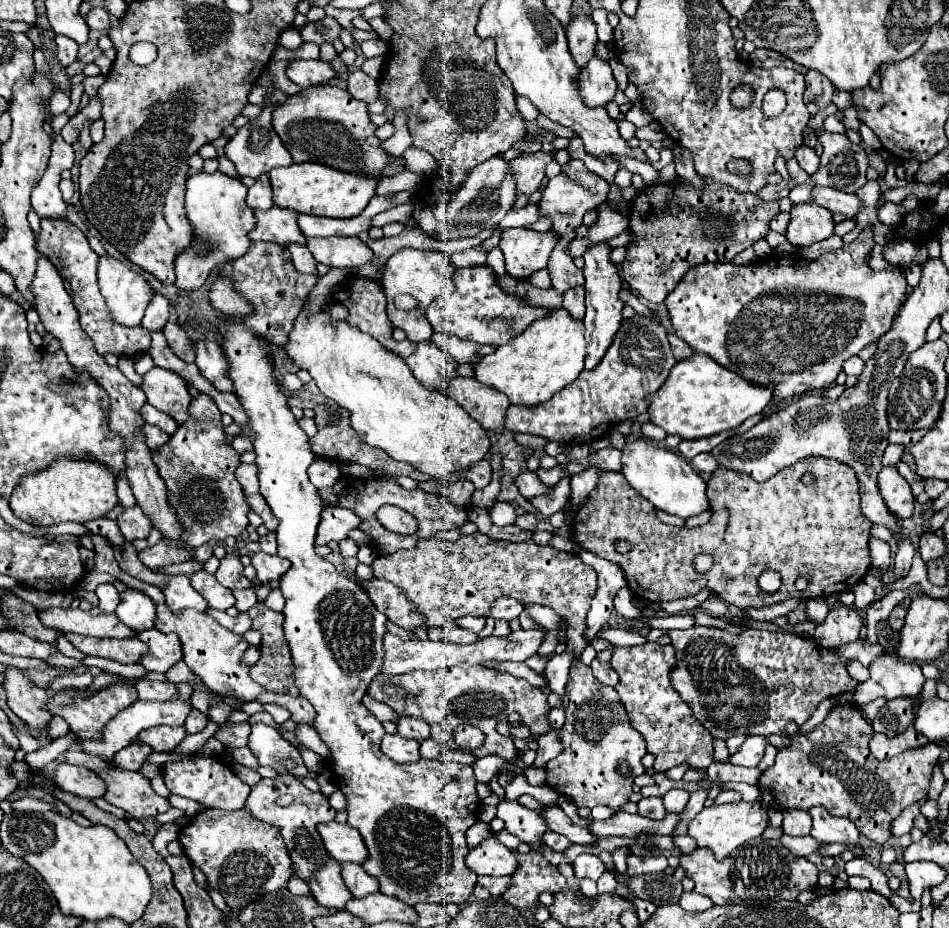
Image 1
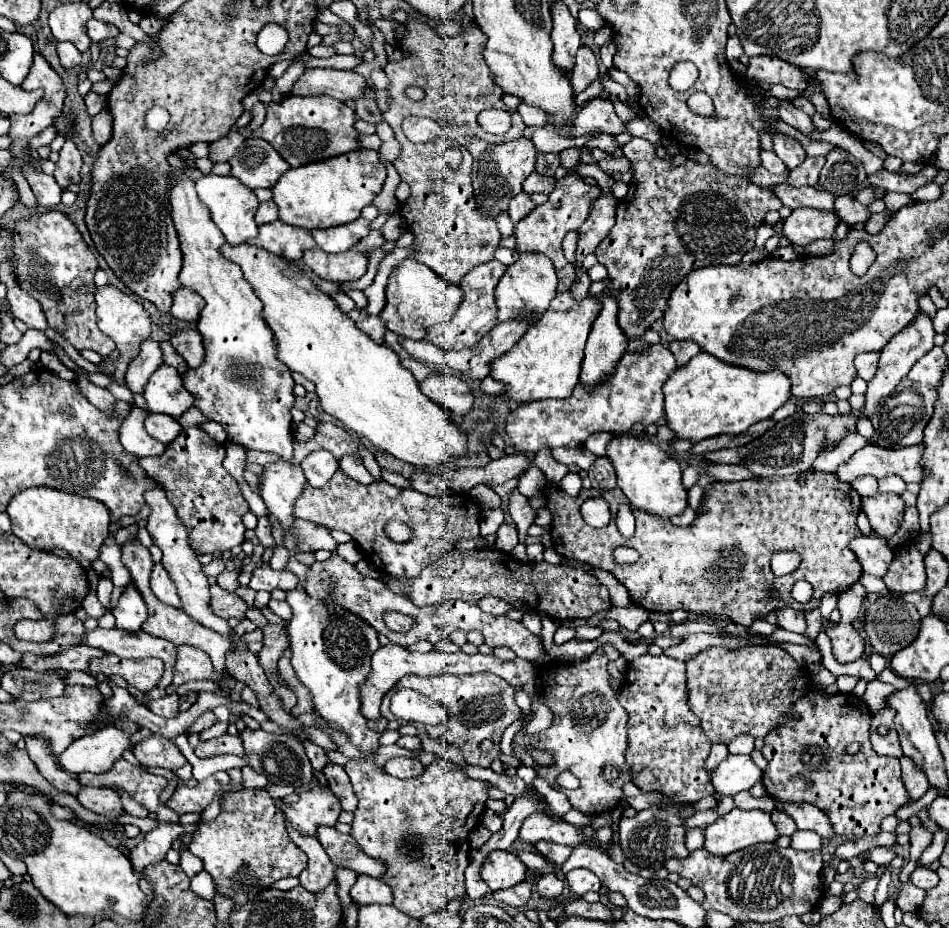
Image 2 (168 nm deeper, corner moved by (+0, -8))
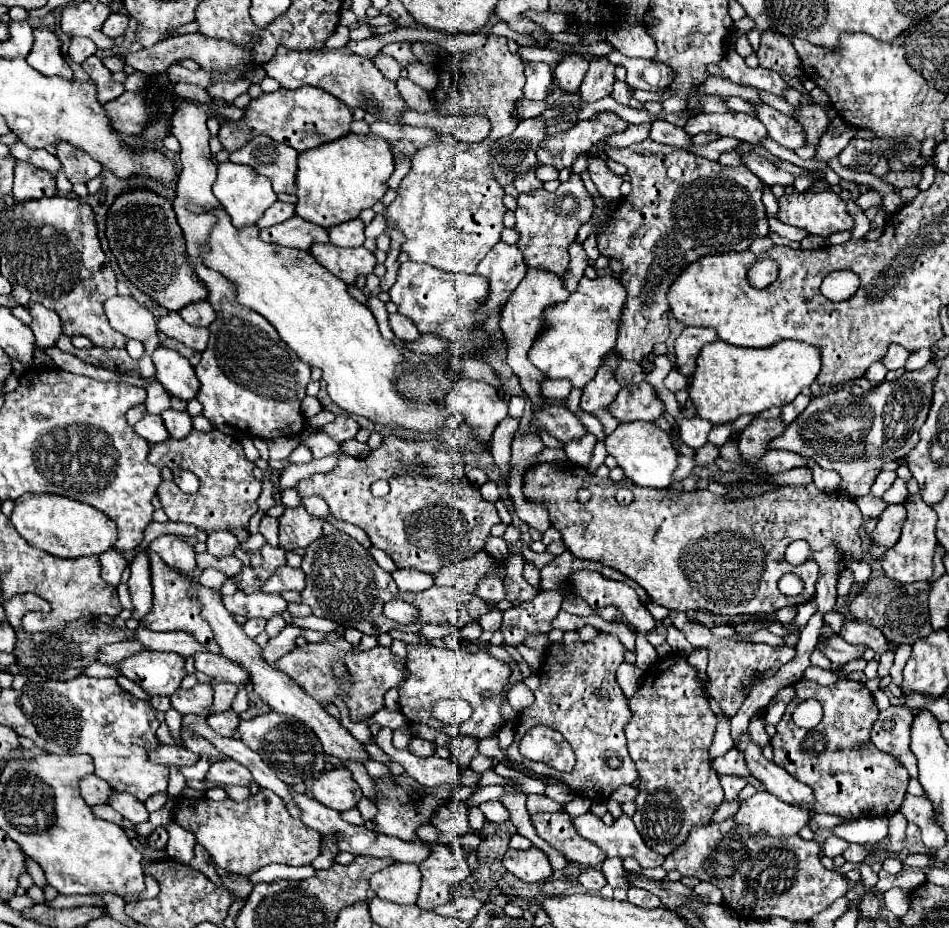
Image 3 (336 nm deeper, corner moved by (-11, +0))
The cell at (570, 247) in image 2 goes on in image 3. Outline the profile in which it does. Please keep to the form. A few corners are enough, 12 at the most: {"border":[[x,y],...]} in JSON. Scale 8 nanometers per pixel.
{"border":[[581,243],[569,247],[571,267],[563,277],[567,291],[573,291],[587,267],[587,253]]}

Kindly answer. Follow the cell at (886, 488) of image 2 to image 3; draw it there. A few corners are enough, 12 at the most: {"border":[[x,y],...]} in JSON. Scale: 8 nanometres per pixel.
{"border":[[881,471],[877,475],[871,493],[881,495],[897,479],[895,471]]}

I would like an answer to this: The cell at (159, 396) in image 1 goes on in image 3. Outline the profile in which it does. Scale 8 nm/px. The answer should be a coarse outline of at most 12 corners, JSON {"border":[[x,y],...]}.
{"border":[[157,347],[155,377],[169,395],[197,397],[201,383],[183,355]]}

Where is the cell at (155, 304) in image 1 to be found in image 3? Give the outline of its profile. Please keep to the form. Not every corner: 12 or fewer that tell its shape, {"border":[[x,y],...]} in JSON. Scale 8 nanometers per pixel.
{"border":[[149,379],[145,405],[149,413],[169,409],[169,393],[157,379]]}

